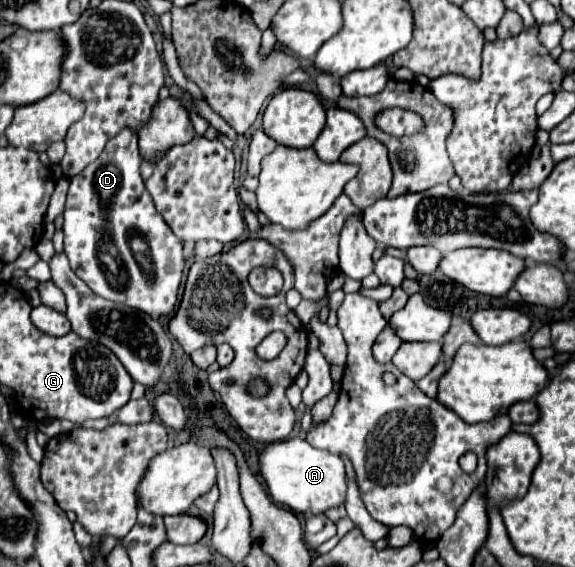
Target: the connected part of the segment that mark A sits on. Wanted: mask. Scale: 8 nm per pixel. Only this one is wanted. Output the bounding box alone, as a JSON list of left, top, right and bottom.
[258,438,346,514]

